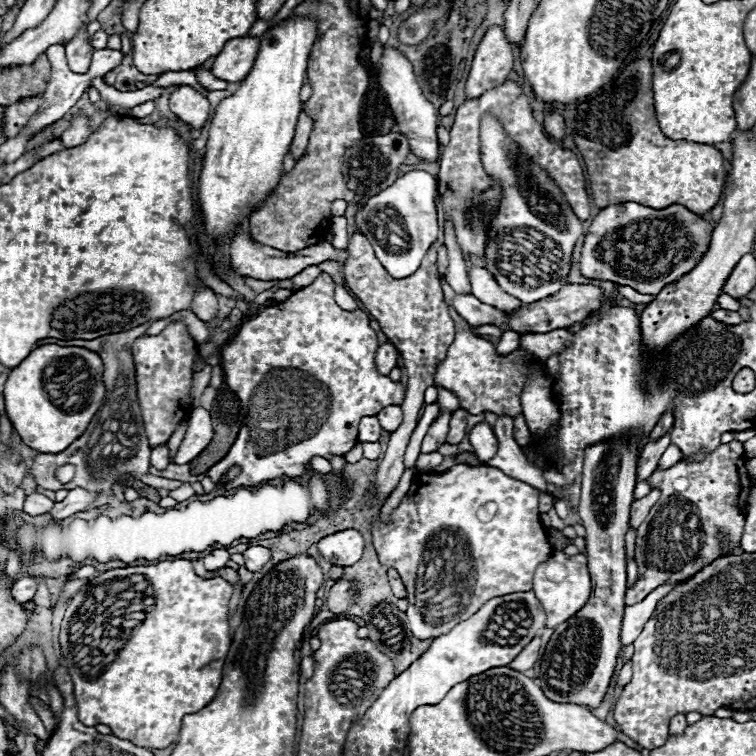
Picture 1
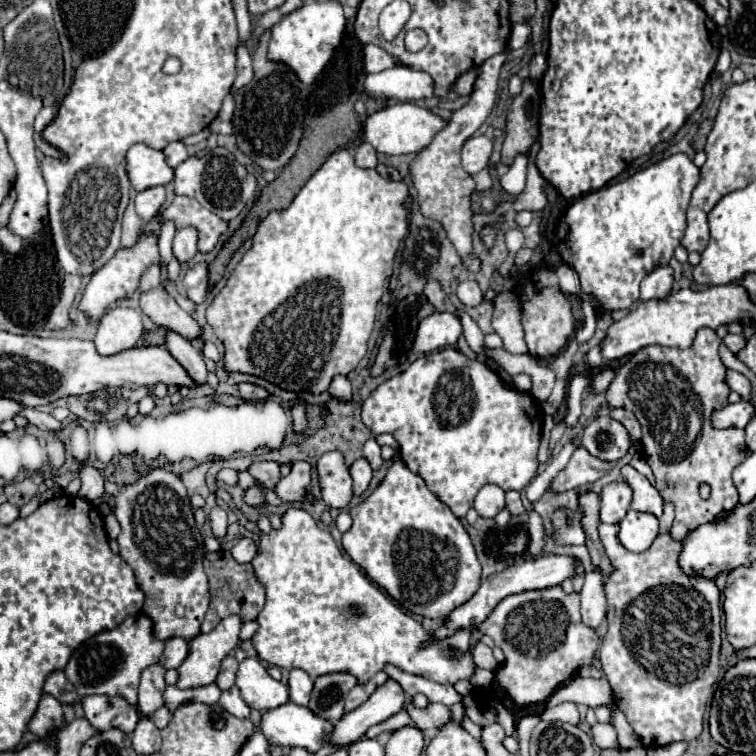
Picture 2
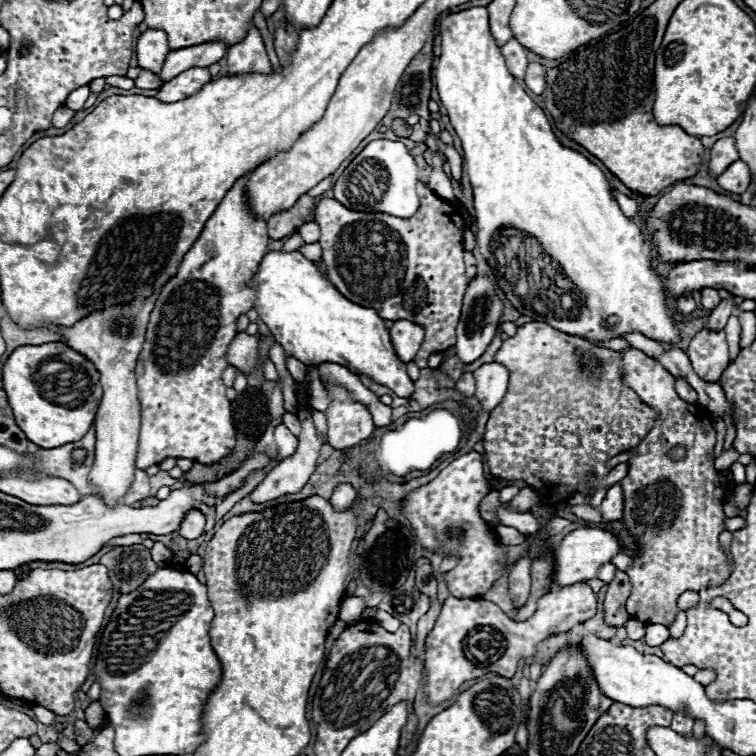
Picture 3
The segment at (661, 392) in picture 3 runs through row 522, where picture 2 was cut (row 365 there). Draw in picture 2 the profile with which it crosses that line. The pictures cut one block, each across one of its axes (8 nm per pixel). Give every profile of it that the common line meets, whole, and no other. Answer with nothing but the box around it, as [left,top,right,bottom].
[606,328,748,540]

